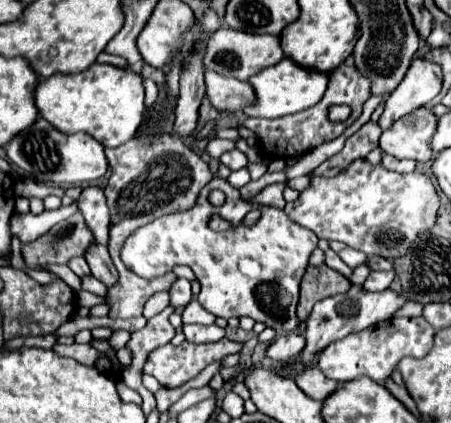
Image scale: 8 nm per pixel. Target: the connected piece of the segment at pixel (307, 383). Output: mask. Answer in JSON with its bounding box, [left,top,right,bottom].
[295,367,339,401]

